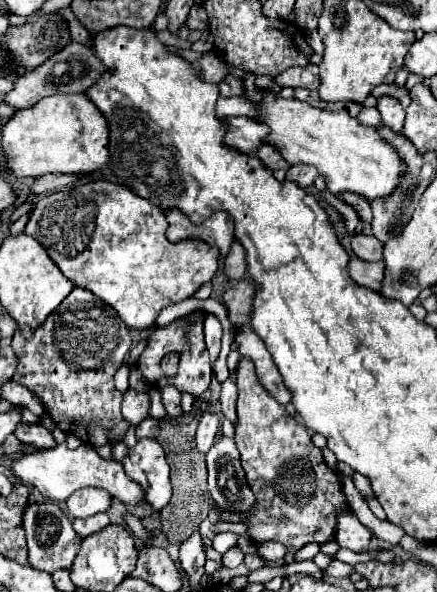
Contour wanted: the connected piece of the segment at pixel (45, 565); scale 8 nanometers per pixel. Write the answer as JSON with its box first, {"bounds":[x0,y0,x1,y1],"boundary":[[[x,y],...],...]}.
{"bounds":[23,502,81,572],"boundary":[[[43,502],[43,504],[31,504],[27,506],[23,514],[23,528],[27,534],[27,548],[29,548],[29,564],[43,572],[57,572],[57,570],[69,570],[79,546],[81,538],[71,528],[71,518],[59,510],[57,504]]]}

